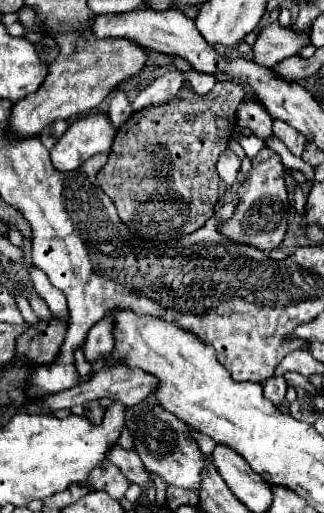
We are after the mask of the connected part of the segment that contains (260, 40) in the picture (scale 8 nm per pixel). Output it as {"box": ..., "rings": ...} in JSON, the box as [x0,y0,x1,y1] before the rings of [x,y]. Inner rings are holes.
{"box":[253,22,307,68],"rings":[[[275,22],[263,28],[261,36],[257,36],[257,42],[253,44],[253,62],[271,68],[281,60],[299,54],[299,50],[307,44],[307,34],[297,34],[291,28],[283,28],[279,22]]]}

